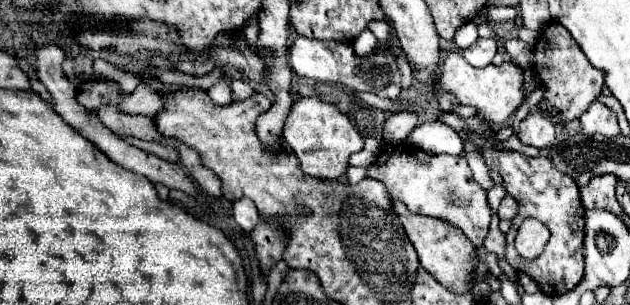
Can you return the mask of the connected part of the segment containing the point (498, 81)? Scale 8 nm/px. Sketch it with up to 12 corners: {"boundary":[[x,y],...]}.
{"boundary":[[448,53],[438,77],[444,91],[490,123],[526,101],[514,63],[472,67]]}

